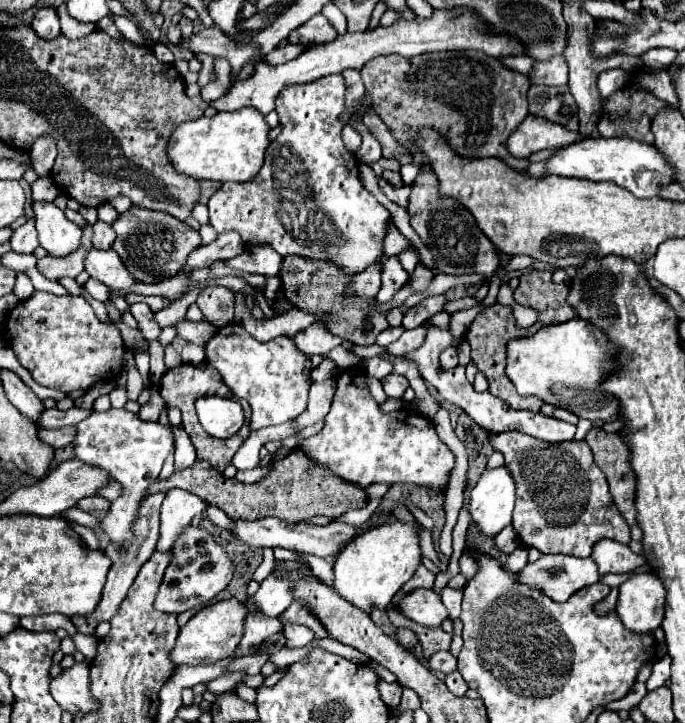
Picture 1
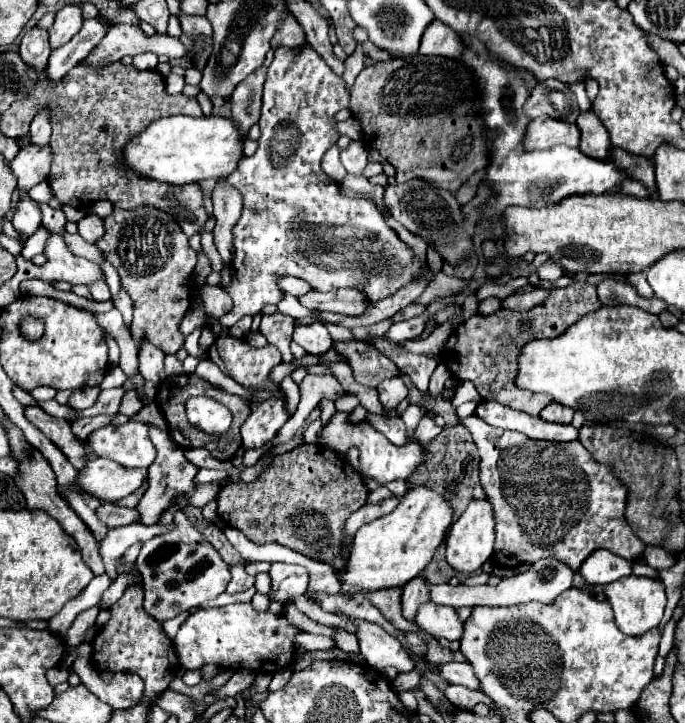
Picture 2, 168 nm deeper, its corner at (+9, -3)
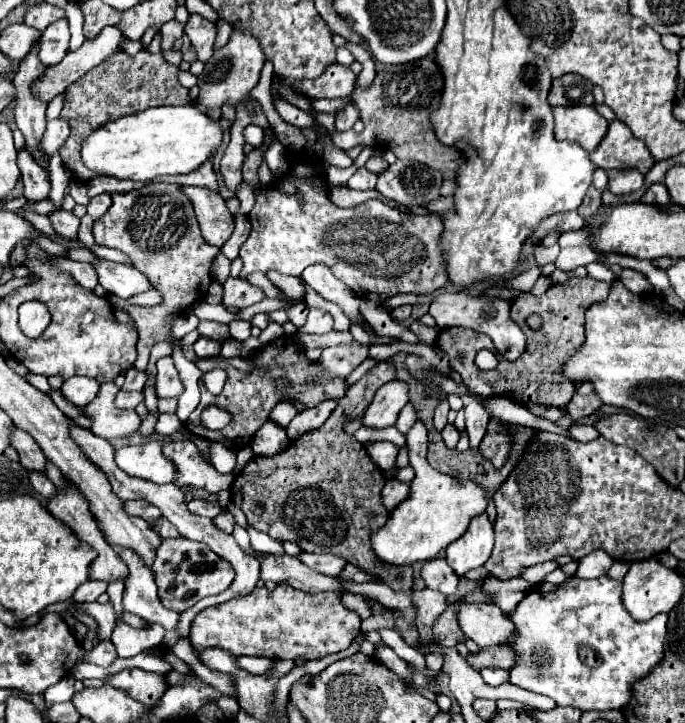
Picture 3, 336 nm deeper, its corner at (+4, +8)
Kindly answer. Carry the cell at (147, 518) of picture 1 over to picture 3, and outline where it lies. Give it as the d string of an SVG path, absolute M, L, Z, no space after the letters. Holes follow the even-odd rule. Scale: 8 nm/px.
M191 440L165 444L163 456L175 464L177 478L173 484L179 488L203 488L207 492L221 492L229 490L231 480L235 478L233 474L217 472Z

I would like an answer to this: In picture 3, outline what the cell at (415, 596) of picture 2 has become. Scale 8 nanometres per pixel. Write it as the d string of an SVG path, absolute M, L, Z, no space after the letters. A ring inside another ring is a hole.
M423 588L423 590L413 590L411 594L411 602L415 608L415 626L419 628L421 640L433 642L431 636L431 624L435 622L435 618L447 608L447 600L443 594Z

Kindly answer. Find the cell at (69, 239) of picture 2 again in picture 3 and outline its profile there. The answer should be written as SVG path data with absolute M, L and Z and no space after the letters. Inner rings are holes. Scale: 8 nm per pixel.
M59 210L59 212L53 212L51 216L51 224L55 228L57 234L65 236L65 238L71 238L71 240L77 240L77 232L79 232L79 218L73 214L73 212L65 212L65 210Z

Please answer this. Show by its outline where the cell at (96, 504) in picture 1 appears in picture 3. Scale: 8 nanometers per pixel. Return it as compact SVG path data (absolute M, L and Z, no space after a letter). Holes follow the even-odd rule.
M127 500L127 502L123 502L123 508L125 508L127 514L139 516L139 518L145 518L145 520L161 516L159 508L155 508L153 504L147 504L145 500Z

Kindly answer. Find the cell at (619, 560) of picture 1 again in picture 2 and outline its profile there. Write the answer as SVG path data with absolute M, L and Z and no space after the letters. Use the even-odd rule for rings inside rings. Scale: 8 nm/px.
M598 549L582 563L580 575L588 585L606 585L632 575L632 563L612 555L610 551Z

